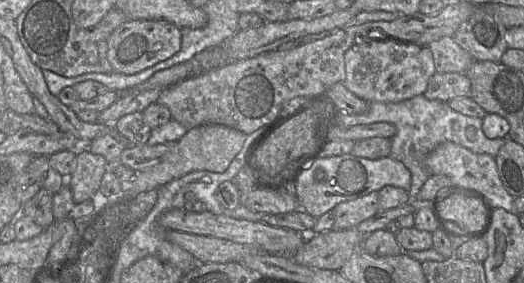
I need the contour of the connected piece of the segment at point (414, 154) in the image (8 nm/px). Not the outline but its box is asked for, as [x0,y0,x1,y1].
[332,94,505,204]

